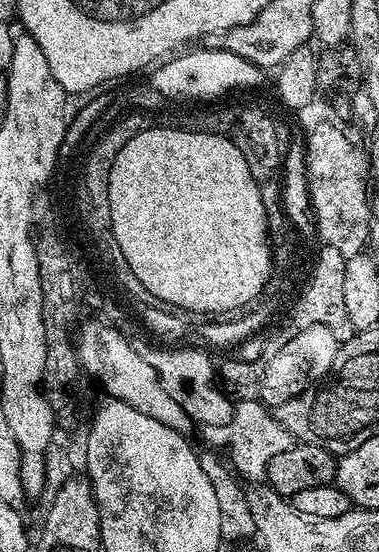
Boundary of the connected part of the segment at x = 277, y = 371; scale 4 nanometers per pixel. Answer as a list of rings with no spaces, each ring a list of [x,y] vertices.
[[[316,325],[307,327],[303,331],[293,334],[289,341],[282,341],[278,349],[272,350],[269,362],[266,363],[265,369],[260,370],[259,385],[261,381],[260,400],[266,406],[275,407],[287,399],[300,397],[310,387],[316,386],[318,382],[329,374],[329,368],[335,363],[339,343],[327,327]]]

